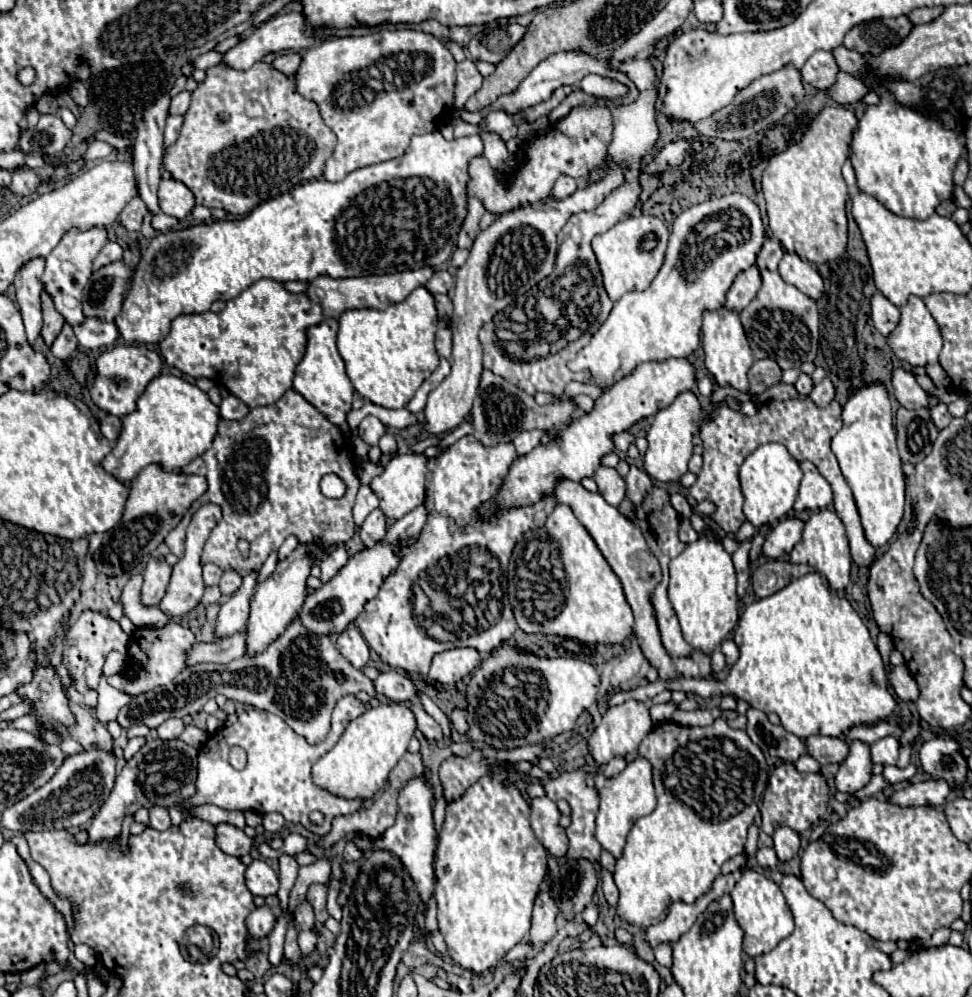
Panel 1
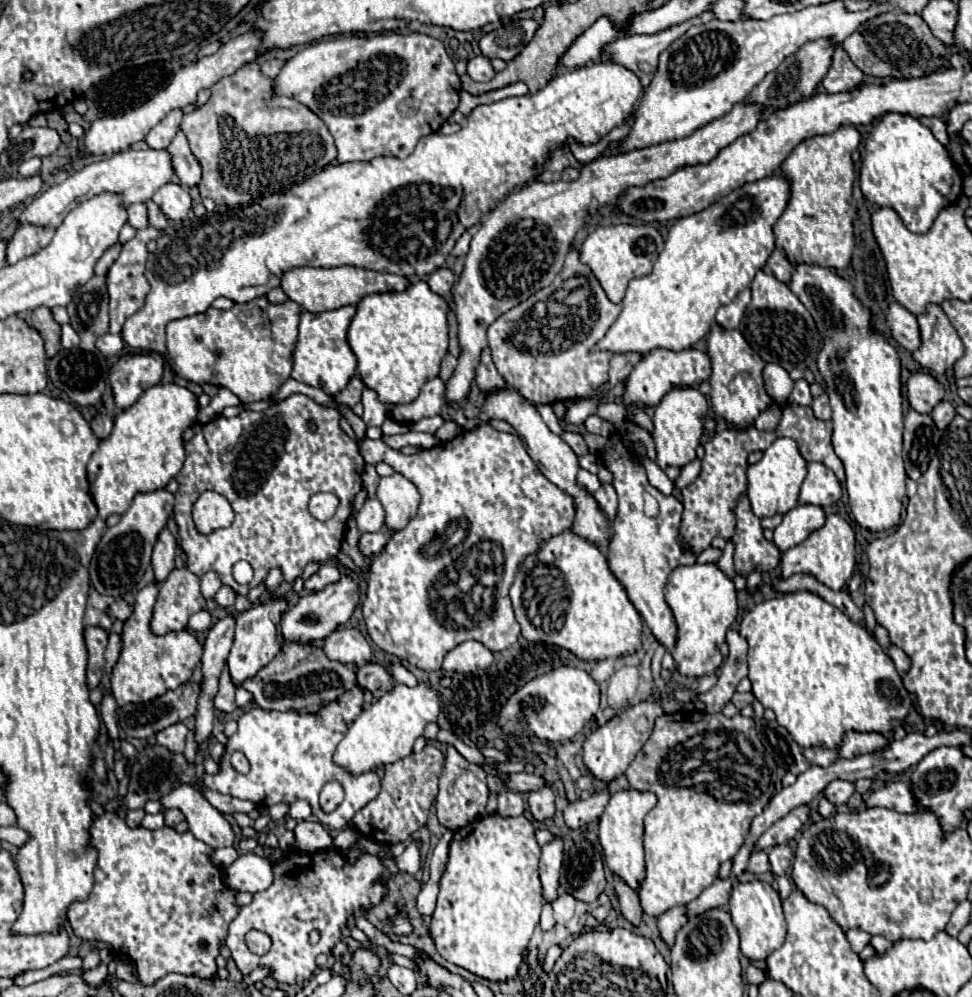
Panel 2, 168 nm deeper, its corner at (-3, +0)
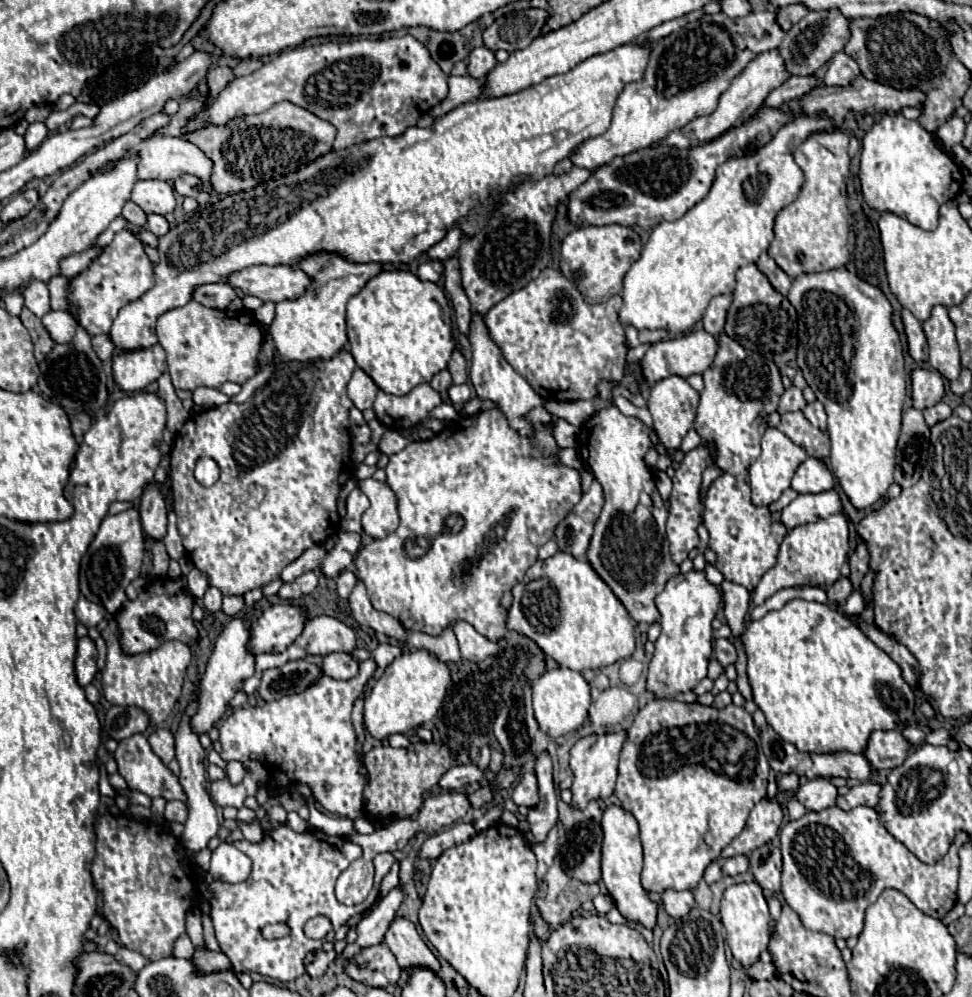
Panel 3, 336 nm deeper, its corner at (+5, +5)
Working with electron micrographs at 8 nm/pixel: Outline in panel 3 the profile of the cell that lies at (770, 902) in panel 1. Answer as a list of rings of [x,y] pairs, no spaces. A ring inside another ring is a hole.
[[[756,881],[730,885],[722,895],[720,917],[726,927],[726,943],[734,959],[740,961],[742,967],[750,967],[752,963],[756,963],[760,953],[768,947],[770,941],[770,913],[760,885]]]

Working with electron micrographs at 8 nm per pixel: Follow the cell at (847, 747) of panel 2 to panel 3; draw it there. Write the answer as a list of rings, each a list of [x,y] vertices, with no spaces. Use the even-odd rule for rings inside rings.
[[[874,731],[862,755],[868,759],[872,769],[894,769],[908,757],[910,743],[900,731]]]

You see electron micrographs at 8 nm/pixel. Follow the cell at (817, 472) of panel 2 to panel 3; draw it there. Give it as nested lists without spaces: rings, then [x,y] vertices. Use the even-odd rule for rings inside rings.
[[[808,457],[794,473],[792,489],[798,493],[822,493],[834,487],[834,477],[824,461]]]

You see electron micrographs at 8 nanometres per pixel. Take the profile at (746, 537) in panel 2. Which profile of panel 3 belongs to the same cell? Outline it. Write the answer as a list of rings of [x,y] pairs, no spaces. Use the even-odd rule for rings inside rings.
[[[720,333],[716,341],[716,359],[712,367],[702,373],[704,391],[700,393],[694,429],[701,438],[701,444],[708,443],[710,439],[716,443],[718,449],[714,451],[714,463],[724,471],[724,475],[718,477],[708,489],[704,525],[710,531],[708,547],[718,555],[716,569],[726,581],[754,591],[762,575],[776,565],[778,547],[788,533],[780,521],[778,525],[772,523],[766,507],[754,507],[750,503],[748,485],[748,467],[760,453],[760,439],[766,425],[764,417],[776,411],[784,387],[778,367],[772,361],[744,349],[734,339],[726,337],[726,333]]]

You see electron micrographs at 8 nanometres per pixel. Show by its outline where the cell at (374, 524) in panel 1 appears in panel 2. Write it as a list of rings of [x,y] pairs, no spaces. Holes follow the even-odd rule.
[[[368,498],[356,516],[360,532],[380,532],[384,526],[384,508],[376,498]]]

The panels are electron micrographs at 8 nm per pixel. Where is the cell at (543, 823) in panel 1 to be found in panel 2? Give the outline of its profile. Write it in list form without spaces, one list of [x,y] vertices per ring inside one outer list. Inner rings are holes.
[[[544,786],[542,790],[530,792],[530,794],[528,794],[528,806],[530,806],[532,816],[534,816],[538,822],[544,822],[546,818],[552,818],[554,812],[556,812],[552,790],[550,790],[548,786]]]

